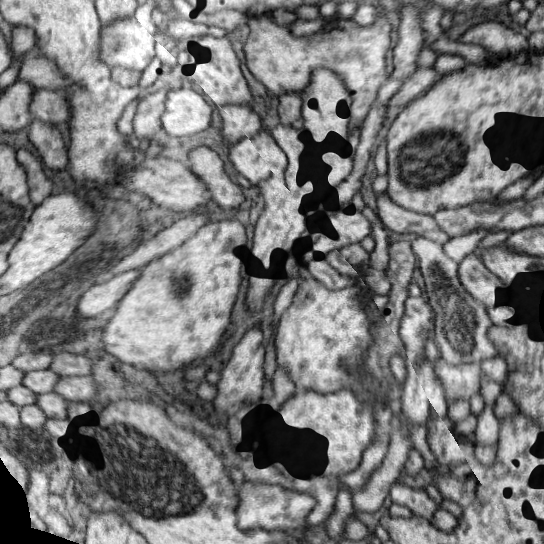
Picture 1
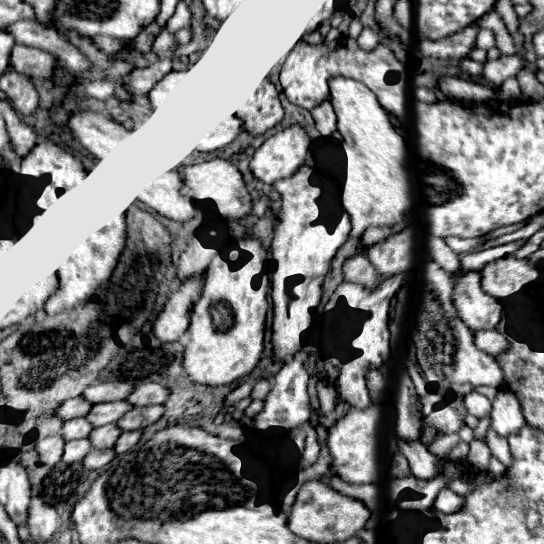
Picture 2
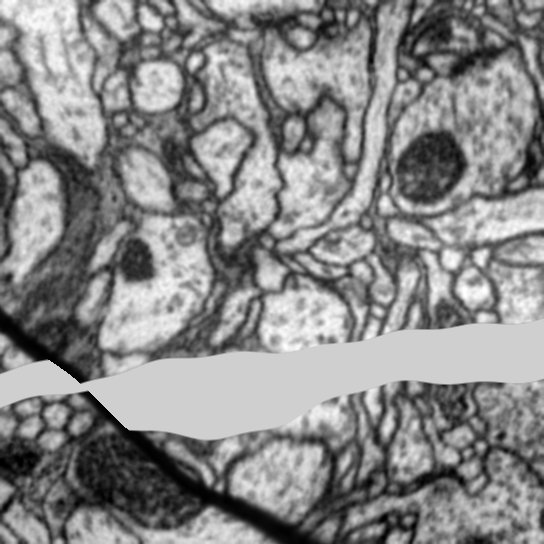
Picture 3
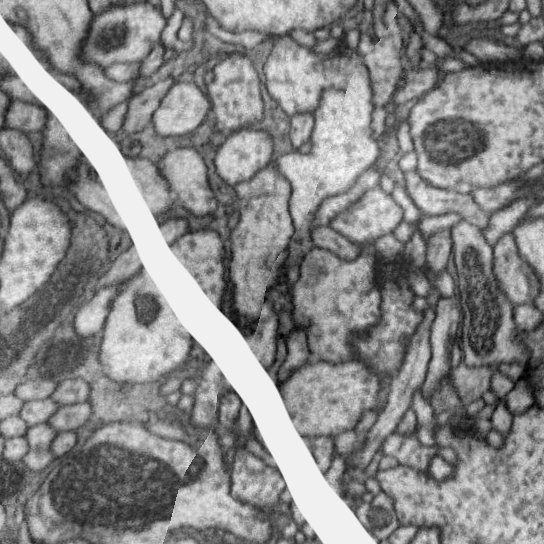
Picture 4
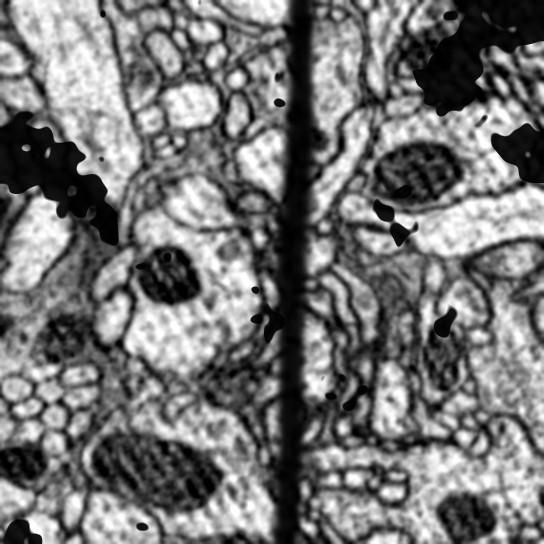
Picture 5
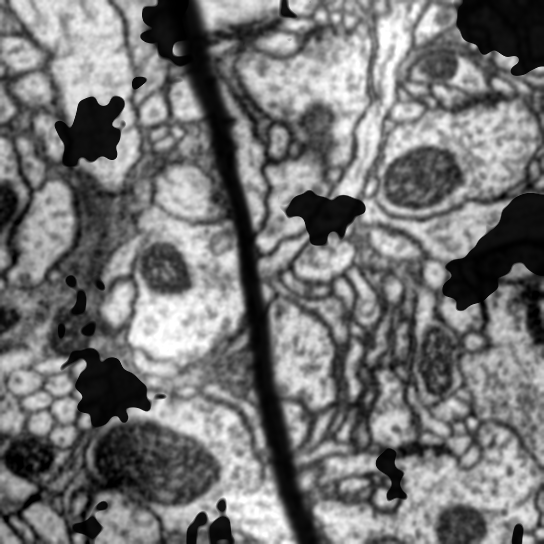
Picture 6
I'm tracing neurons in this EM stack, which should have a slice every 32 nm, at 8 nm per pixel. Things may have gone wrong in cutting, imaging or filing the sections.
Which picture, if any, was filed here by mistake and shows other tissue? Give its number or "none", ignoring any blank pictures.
none

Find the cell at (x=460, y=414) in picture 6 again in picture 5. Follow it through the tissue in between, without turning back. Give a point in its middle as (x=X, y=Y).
(x=459, y=404)

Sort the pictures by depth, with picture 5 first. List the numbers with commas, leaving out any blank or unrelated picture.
5, 6, 3, 1, 4, 2

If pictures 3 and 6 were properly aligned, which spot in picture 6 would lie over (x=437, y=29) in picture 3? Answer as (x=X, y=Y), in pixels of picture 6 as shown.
(x=440, y=61)

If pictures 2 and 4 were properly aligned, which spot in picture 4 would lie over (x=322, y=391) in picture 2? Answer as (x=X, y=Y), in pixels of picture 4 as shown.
(x=292, y=339)

